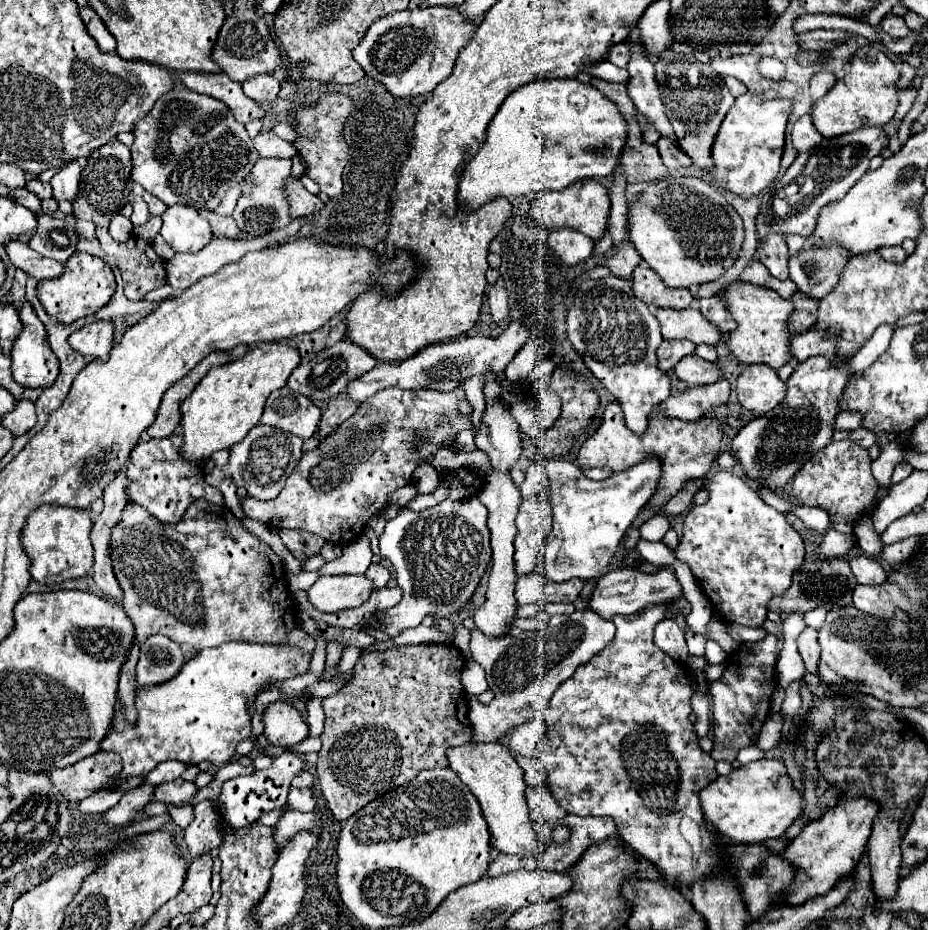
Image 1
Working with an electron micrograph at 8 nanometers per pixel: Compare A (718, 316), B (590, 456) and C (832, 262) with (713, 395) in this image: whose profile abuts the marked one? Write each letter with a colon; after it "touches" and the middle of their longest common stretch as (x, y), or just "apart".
A: apart
B: touches (679, 418)
C: apart

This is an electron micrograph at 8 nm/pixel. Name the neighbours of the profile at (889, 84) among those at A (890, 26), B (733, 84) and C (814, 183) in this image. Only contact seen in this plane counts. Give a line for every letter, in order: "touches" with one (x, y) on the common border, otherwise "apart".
A: apart
B: apart
C: touches (855, 131)

